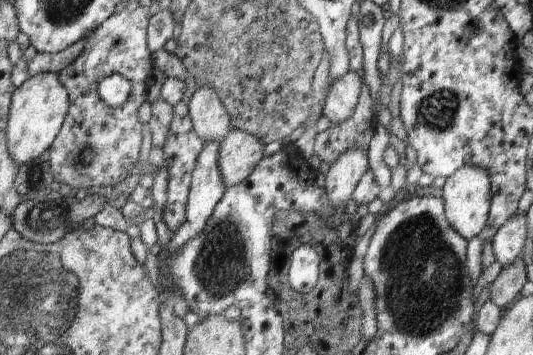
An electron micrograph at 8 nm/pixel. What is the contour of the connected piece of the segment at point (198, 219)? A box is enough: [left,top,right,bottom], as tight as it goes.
[167,141,226,251]

